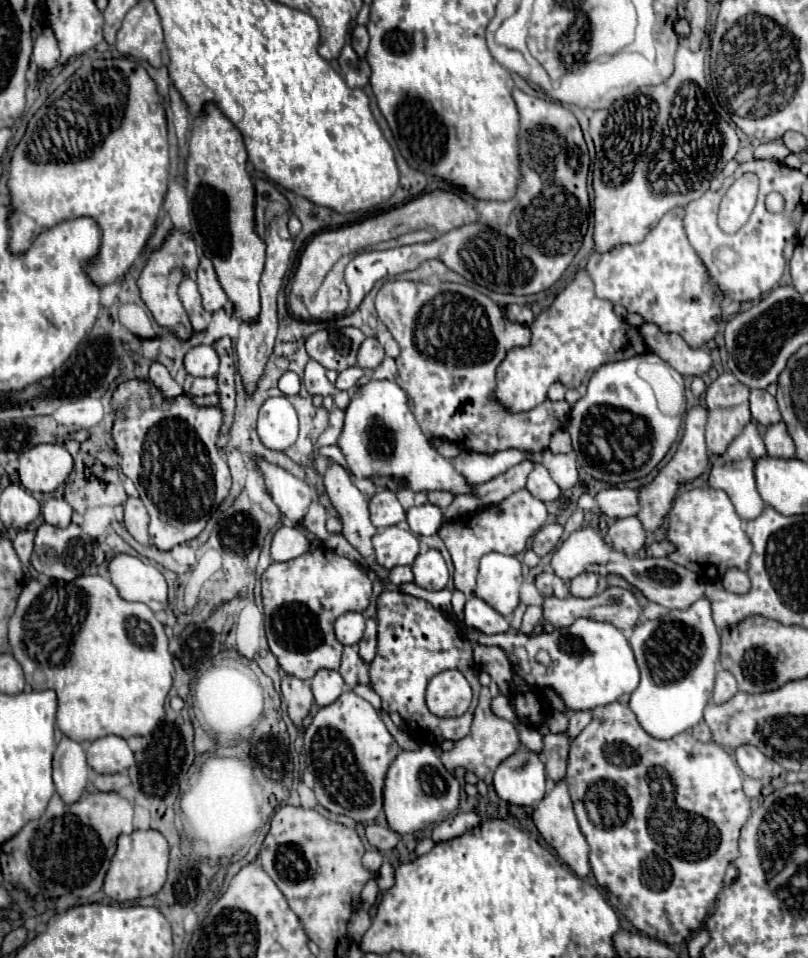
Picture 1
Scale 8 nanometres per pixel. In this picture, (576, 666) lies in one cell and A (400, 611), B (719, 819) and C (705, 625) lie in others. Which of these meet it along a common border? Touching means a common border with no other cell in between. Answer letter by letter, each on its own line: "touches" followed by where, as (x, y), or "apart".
A: touches (466, 636)
B: touches (605, 704)
C: touches (637, 666)

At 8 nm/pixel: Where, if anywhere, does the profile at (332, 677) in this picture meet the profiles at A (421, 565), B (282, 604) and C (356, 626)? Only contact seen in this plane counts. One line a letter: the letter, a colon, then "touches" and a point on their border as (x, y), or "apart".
A: apart
B: touches (322, 668)
C: apart

